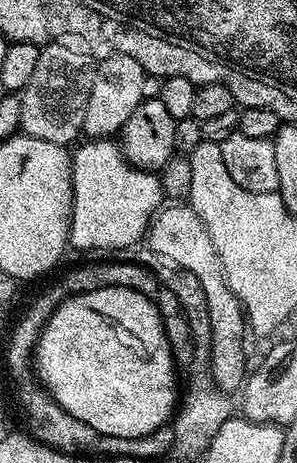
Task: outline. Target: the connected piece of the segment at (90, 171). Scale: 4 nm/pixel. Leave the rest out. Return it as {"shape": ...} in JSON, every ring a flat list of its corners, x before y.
{"shape":[[89,138,84,142,70,155,72,219,68,223,69,244,81,253,113,253,116,249,141,242,152,225,152,216,160,210,166,199,159,174,141,171,127,162,115,138]]}

